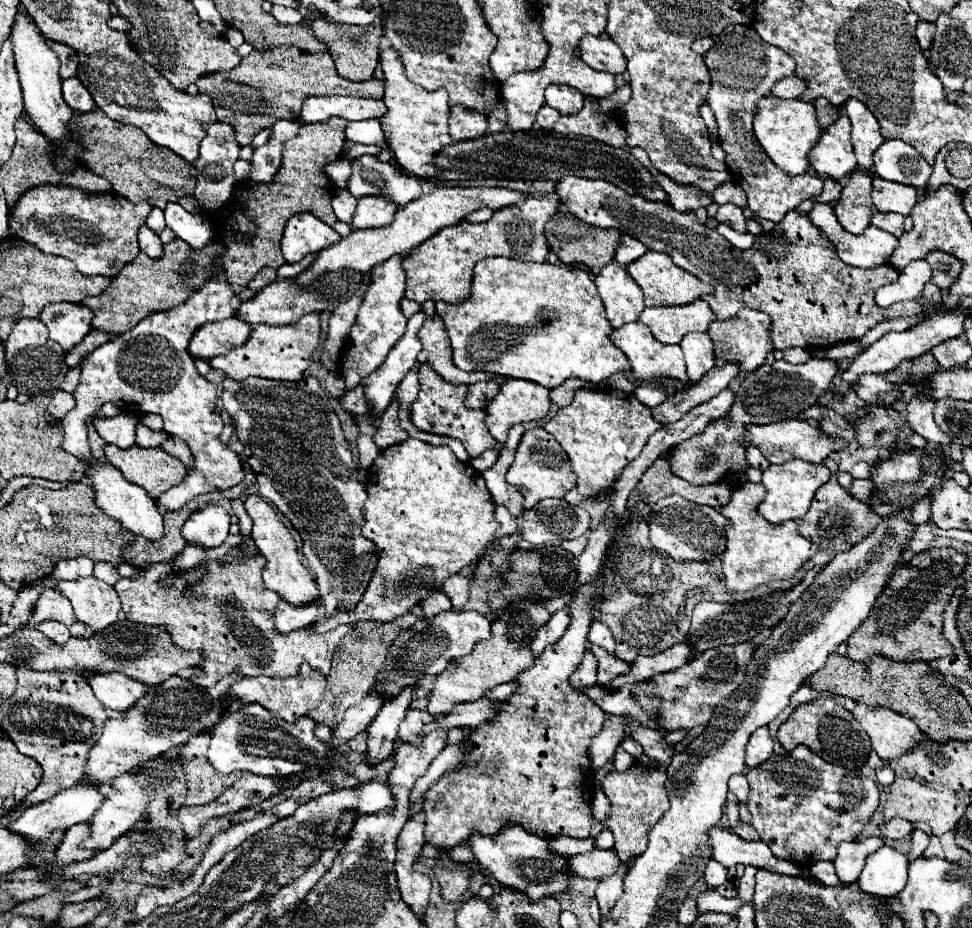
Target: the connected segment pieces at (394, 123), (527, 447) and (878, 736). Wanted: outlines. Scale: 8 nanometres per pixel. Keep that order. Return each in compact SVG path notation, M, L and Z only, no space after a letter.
M386 48L380 54L380 66L384 70L384 104L388 106L386 116L380 118L390 150L394 152L398 164L412 176L418 178L434 178L440 176L440 170L432 166L432 156L440 152L446 144L452 144L448 136L448 112L450 112L450 102L446 90L436 90L428 92L422 86L410 82L404 76L402 62L398 54L392 48Z
M534 428L524 432L522 442L516 450L516 458L506 474L506 480L524 494L526 508L532 508L544 498L564 498L564 494L576 486L576 474L570 468L568 456L560 454L556 448L562 446L544 428Z
M854 702L852 716L860 722L864 732L872 740L872 748L882 760L892 760L904 754L910 746L922 740L918 726L890 708L870 708L866 704Z

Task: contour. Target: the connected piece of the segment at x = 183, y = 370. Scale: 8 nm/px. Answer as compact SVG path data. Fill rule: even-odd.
M214 272L212 280L198 290L190 300L182 306L176 306L172 310L150 314L146 320L142 320L136 328L114 336L110 342L96 348L92 354L88 354L82 362L82 376L80 384L74 392L76 408L62 418L64 426L64 444L62 448L70 454L74 454L78 460L90 460L90 448L88 448L88 420L92 420L102 404L112 402L122 412L140 414L140 412L152 412L162 416L164 430L172 436L182 438L196 462L188 476L182 480L182 484L166 490L156 506L162 512L176 512L184 504L188 504L194 496L216 492L216 490L228 490L242 482L242 462L236 452L232 452L228 446L220 442L220 434L224 428L222 416L216 412L216 386L208 382L204 376L198 374L194 366L194 358L188 352L190 338L194 336L196 328L200 328L206 322L218 322L226 318L236 316L236 306L242 304L242 298L236 296L224 274Z

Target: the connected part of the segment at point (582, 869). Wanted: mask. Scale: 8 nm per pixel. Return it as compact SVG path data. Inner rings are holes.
M592 850L586 854L578 854L572 860L568 860L570 872L584 876L584 878L604 878L612 872L624 874L626 864L618 858L614 850Z

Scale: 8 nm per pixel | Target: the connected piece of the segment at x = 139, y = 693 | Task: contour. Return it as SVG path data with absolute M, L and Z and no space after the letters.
M110 672L110 674L96 674L88 678L92 690L96 692L96 698L112 710L126 712L132 708L140 698L146 694L146 686L138 680L132 680L130 676L124 676L122 672Z

